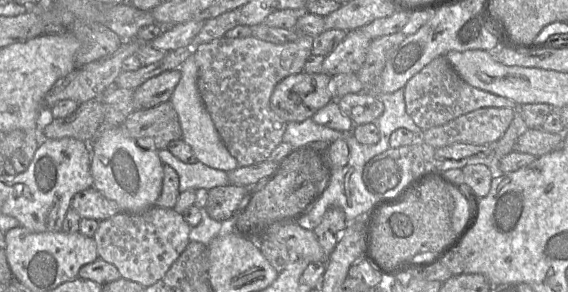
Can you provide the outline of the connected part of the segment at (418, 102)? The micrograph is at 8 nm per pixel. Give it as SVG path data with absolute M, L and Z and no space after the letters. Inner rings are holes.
M440 55L415 74L404 86L404 99L408 115L422 130L441 126L449 121L480 108L512 108L518 106L513 100L478 89L465 82L453 69L445 55Z

